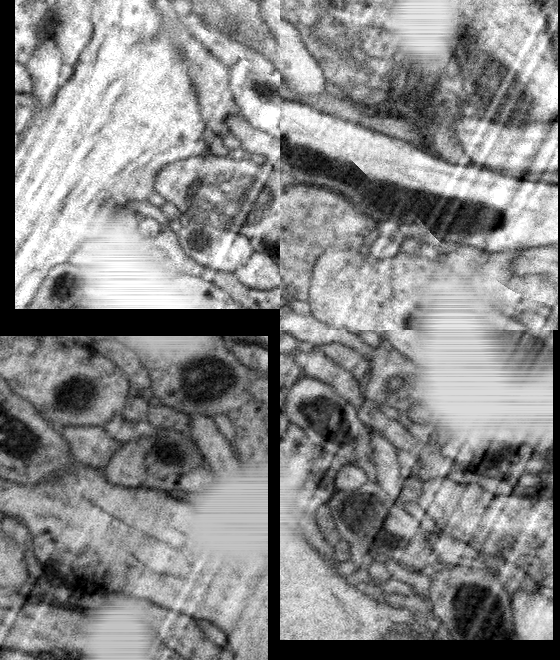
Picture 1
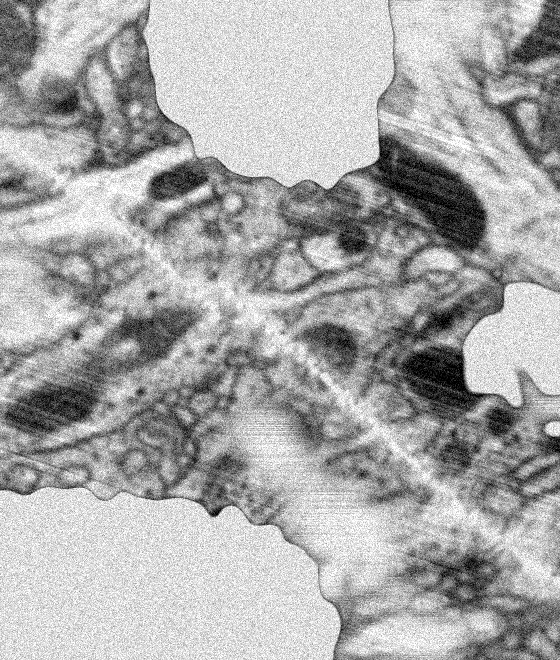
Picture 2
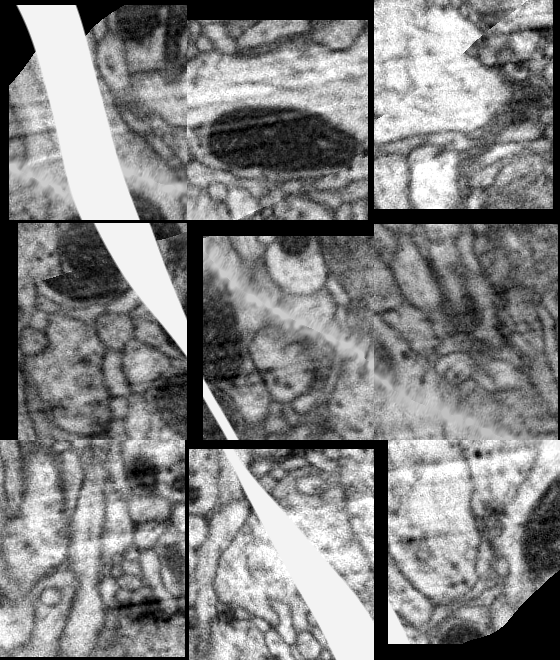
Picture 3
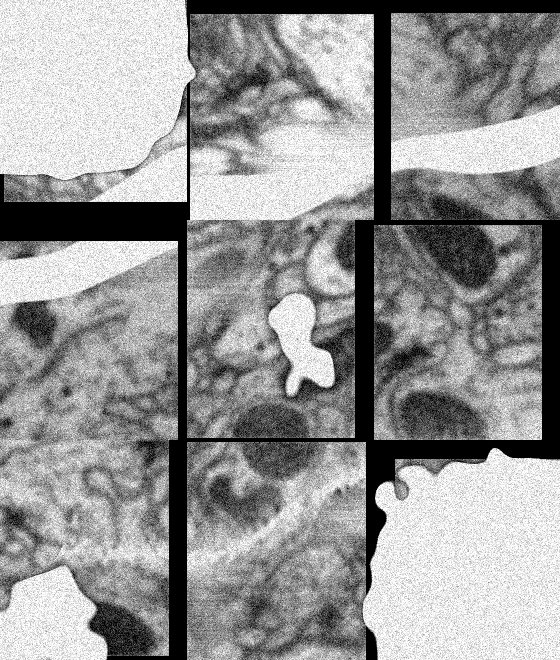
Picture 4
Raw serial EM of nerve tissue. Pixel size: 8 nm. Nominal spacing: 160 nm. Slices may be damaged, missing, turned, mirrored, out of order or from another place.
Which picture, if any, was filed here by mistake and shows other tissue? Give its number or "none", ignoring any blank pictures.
none

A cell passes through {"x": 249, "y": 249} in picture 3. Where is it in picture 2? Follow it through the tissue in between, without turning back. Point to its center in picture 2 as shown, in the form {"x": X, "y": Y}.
{"x": 434, "y": 258}

